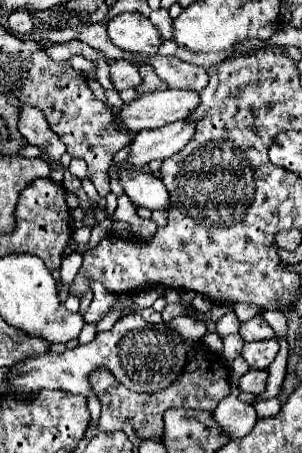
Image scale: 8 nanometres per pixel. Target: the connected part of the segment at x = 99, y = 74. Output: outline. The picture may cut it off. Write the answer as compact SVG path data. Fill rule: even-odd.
M100 58L94 62L94 68L96 68L96 80L104 86L104 88L114 88L112 82L110 82L110 76L108 76L108 64Z

